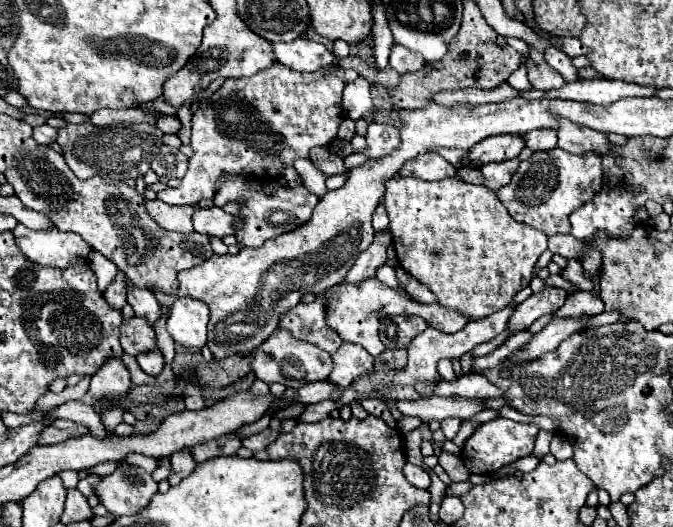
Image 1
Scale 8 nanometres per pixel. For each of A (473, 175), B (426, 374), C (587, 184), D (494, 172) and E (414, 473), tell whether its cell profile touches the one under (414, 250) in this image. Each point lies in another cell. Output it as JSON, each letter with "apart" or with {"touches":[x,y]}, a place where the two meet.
{"A":{"touches":[468,181]},"B":{"touches":[491,312]},"C":{"touches":[516,219]},"D":{"touches":[488,189]},"E":"apart"}

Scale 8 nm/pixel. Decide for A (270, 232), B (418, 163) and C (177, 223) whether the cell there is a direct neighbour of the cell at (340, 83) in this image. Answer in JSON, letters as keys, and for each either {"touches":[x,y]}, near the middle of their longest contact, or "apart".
{"A":{"touches":[229,176]},"B":"apart","C":{"touches":[173,204]}}

